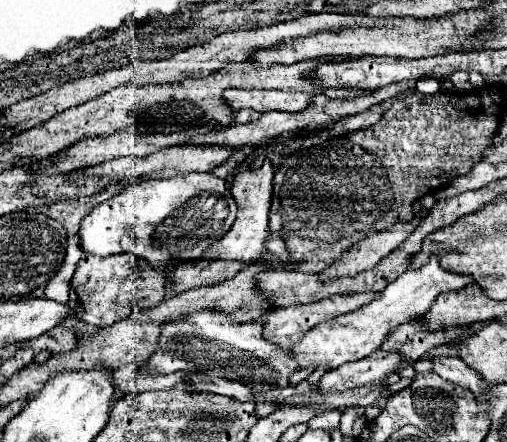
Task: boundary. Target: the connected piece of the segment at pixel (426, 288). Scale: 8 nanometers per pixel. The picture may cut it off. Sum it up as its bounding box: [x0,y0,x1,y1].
[288,254,472,370]

